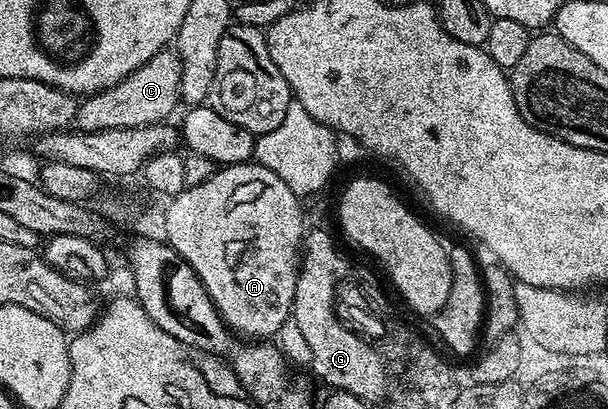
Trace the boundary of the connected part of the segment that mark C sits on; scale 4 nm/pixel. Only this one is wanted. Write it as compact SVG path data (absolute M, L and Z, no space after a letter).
M165 50L154 54L125 80L101 92L85 95L76 110L75 127L81 132L97 132L103 128L137 128L159 124L169 119L180 98L180 59L175 51Z

